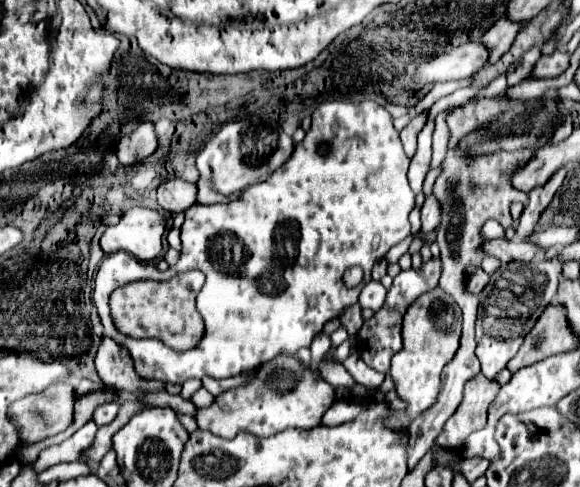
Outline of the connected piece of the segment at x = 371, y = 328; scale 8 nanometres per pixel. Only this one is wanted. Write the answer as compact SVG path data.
M429 260L427 264L421 266L421 270L405 270L401 272L395 280L391 290L387 292L387 300L383 304L383 308L379 312L373 314L371 320L367 320L367 324L361 326L357 340L359 340L359 354L365 360L365 364L381 374L389 372L389 362L393 358L395 352L401 350L403 340L401 340L401 322L403 322L403 314L407 312L407 308L425 292L431 292L433 288L437 288L439 282L439 274L441 274L441 262L439 260Z

